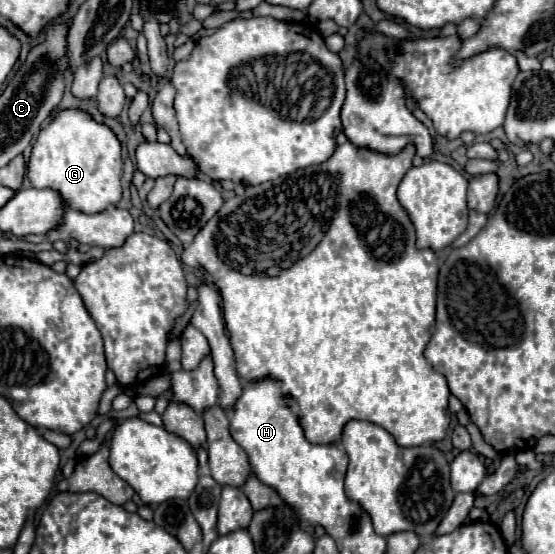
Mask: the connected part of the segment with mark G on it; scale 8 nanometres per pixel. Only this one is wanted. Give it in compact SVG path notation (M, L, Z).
M73 108L57 112L39 132L27 162L27 178L33 188L53 188L63 196L69 208L85 214L101 212L109 204L121 200L121 176L121 142L115 132L109 126L95 122L85 110Z

